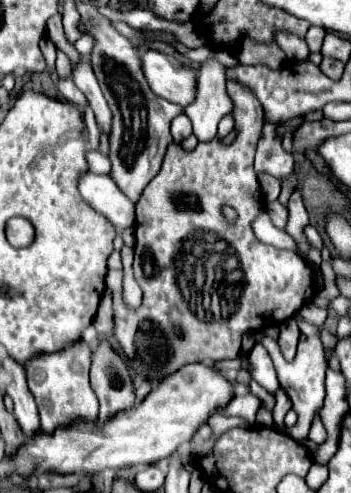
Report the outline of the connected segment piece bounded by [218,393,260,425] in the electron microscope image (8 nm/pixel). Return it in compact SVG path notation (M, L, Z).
M234 393L232 401L228 401L228 405L224 405L224 409L218 409L218 413L242 417L248 425L254 425L258 407L260 407L260 397L256 397L252 393L244 393L244 395Z

